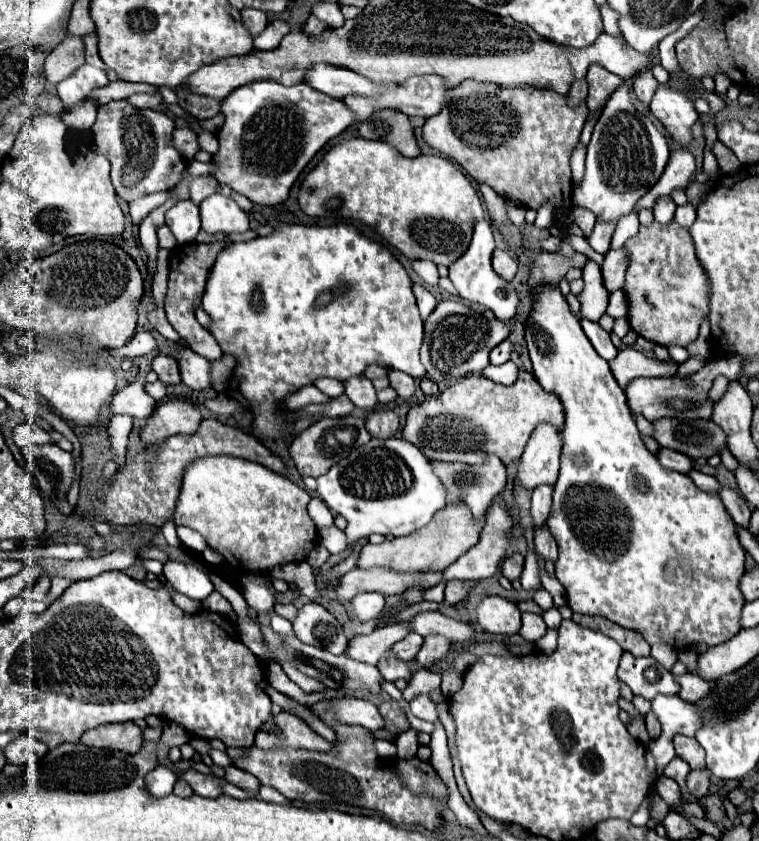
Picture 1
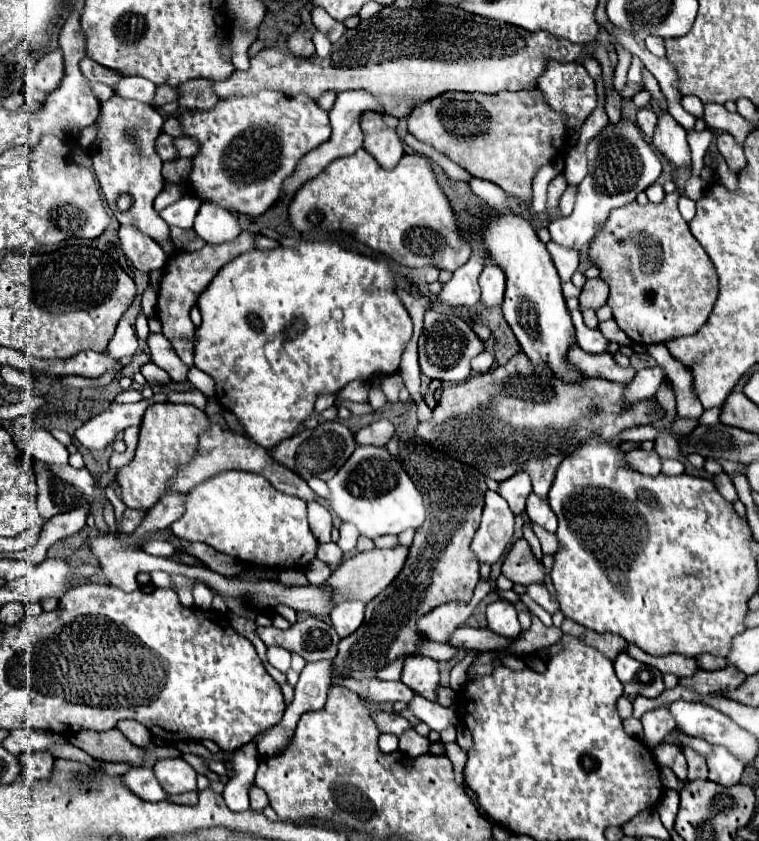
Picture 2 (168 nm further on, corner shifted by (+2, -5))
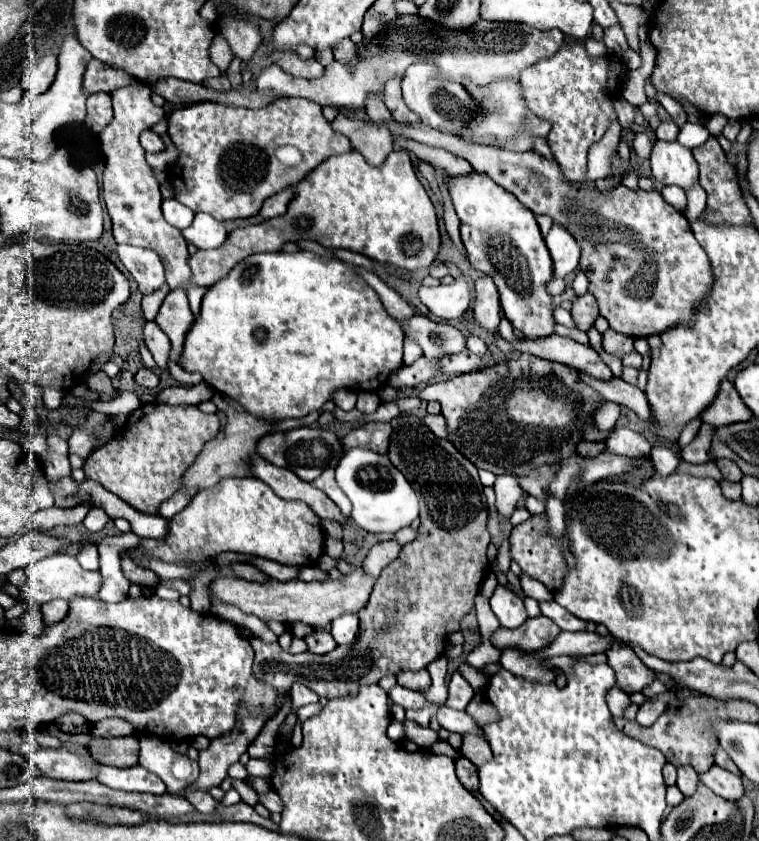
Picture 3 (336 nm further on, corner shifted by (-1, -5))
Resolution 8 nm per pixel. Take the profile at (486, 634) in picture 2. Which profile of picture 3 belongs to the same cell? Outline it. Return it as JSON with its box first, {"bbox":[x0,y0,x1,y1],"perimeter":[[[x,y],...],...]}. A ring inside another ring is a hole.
{"bbox":[492,616,562,652],"perimeter":[[[546,616],[530,618],[522,626],[508,630],[508,628],[498,628],[492,634],[492,644],[496,648],[518,648],[526,652],[542,650],[544,646],[550,646],[550,642],[560,634],[562,630]]]}

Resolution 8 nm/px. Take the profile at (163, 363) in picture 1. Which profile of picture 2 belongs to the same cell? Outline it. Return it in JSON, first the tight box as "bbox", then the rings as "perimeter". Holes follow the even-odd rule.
{"bbox":[141,362,171,386],"perimeter":[[[153,362],[145,364],[145,366],[141,368],[141,374],[145,376],[147,384],[153,384],[153,386],[157,386],[157,384],[169,384],[169,382],[171,382],[169,374],[165,374],[165,370],[161,370],[159,366],[155,366]]]}

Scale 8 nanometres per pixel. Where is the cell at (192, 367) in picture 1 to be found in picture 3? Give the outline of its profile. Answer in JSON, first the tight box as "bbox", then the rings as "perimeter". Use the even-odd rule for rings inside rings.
{"bbox":[144,322,170,368],"perimeter":[[[146,322],[144,326],[144,344],[150,350],[152,358],[160,368],[166,368],[168,354],[170,354],[170,342],[166,334],[156,326],[156,322]]]}

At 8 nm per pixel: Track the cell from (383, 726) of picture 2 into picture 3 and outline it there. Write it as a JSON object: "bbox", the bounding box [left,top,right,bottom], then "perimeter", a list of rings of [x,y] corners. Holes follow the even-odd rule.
{"bbox":[404,720,440,748],"perimeter":[[[404,720],[404,728],[406,728],[406,736],[412,738],[420,748],[424,748],[424,746],[430,748],[432,744],[440,742],[438,732],[434,732],[432,728],[422,728],[420,724],[416,724],[412,720]]]}

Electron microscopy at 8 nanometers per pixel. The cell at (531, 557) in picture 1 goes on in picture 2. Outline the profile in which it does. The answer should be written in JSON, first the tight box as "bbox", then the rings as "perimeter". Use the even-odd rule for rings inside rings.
{"bbox":[527,584,559,614],"perimeter":[[[529,584],[527,586],[527,596],[535,600],[539,606],[543,606],[549,614],[555,614],[559,610],[559,604],[549,596],[545,584]]]}

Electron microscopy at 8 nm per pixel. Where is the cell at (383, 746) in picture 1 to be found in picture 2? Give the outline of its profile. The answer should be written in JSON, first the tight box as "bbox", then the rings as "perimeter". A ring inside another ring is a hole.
{"bbox":[379,734,399,754],"perimeter":[[[381,734],[379,736],[379,748],[387,754],[393,754],[395,750],[397,750],[397,744],[399,744],[399,740],[397,740],[397,736],[391,736],[391,734]]]}

